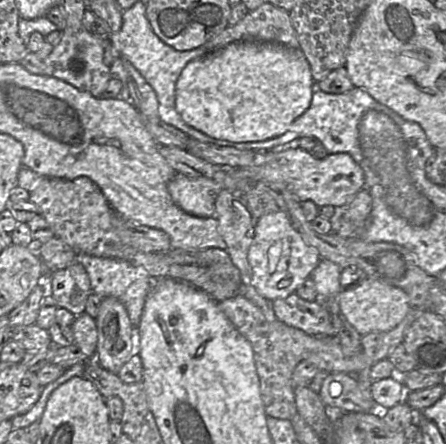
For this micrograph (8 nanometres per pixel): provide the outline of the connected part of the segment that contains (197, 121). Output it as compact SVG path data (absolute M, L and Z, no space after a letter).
M239 41L190 61L175 87L175 109L183 121L215 138L231 142L259 142L282 135L310 106L315 82L300 48L275 42Z

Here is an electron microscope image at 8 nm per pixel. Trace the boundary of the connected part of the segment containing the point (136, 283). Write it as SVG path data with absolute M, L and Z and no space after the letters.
M77 253L76 261L85 268L90 279L92 292L102 297L102 299L109 296L117 298L125 306L131 324L138 327L145 298L155 279L143 267L134 266L122 259Z

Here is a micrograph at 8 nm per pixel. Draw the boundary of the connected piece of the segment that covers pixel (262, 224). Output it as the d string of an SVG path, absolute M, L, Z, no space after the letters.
M287 212L268 213L256 220L247 258L252 272L252 285L270 302L295 293L321 259L317 250L309 246L294 228Z

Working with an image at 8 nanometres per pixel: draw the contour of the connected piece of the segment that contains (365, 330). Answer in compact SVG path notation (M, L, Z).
M366 277L356 288L342 290L338 302L347 321L364 336L369 333L386 333L394 329L412 309L409 297L401 288Z

